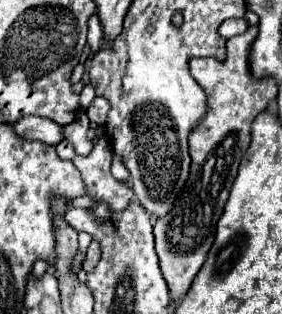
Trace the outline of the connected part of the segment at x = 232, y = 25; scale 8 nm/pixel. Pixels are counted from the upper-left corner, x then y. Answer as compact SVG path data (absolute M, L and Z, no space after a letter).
M230 18L230 20L224 20L224 22L220 24L218 34L220 34L224 40L228 40L228 38L232 38L232 36L244 34L246 28L248 28L246 20L242 20L242 18Z

